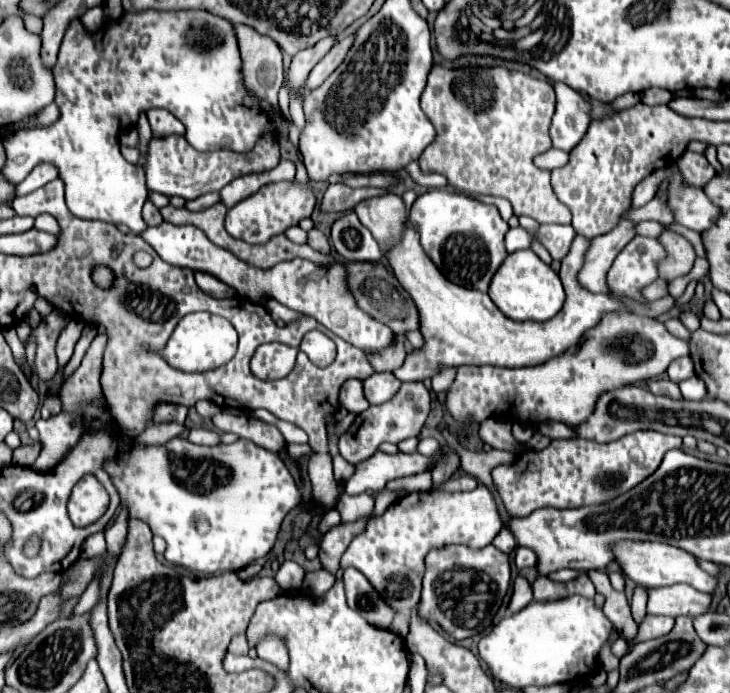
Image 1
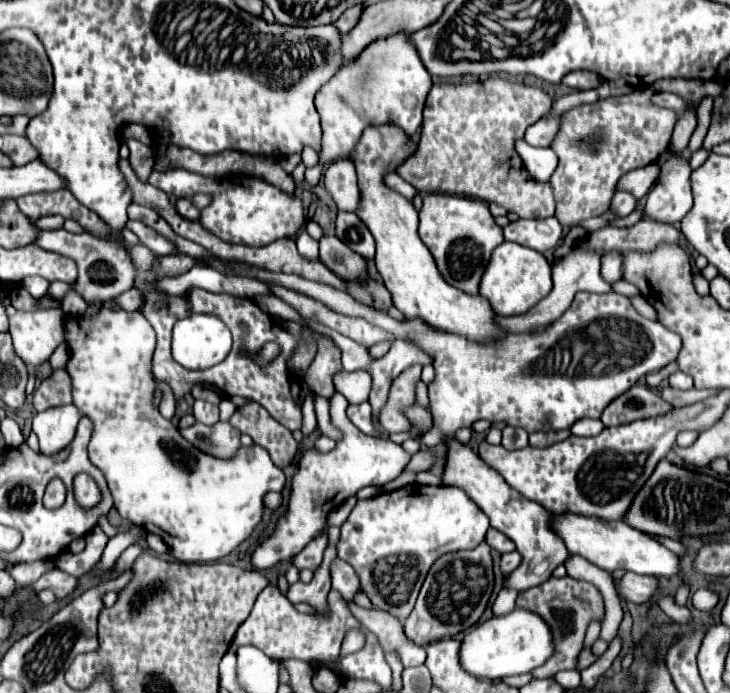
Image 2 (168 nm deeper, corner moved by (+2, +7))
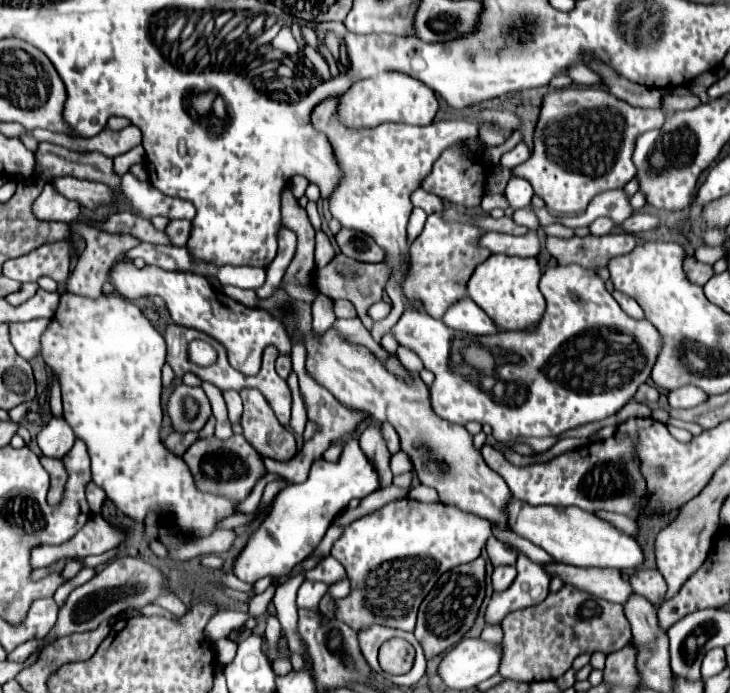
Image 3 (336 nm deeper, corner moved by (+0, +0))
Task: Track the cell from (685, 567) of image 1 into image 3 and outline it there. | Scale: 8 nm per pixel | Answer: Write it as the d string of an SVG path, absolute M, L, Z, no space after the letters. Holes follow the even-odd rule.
M514 500L508 506L508 524L518 536L538 544L554 560L562 564L580 568L592 566L592 568L616 568L616 570L640 570L646 560L644 550L632 536L620 532L616 526L598 518L596 514L588 514L574 506L568 508L528 506L524 502Z

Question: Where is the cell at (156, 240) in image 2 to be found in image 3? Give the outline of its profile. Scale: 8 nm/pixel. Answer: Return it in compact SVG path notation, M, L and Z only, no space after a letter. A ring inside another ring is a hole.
M80 224L78 228L80 236L86 240L86 250L80 254L76 268L72 270L68 282L66 282L66 292L70 294L80 294L84 298L98 298L102 292L102 286L106 282L108 270L110 266L130 248L138 246L140 242L136 242L136 238L132 238L132 234L108 234L104 230L96 230L88 224Z

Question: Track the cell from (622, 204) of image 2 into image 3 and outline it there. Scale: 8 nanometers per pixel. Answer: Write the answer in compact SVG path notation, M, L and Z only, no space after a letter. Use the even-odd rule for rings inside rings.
M598 218L598 220L594 220L592 222L592 226L590 226L590 232L592 234L598 234L598 236L602 236L602 234L610 234L612 230L614 230L614 220L610 220L610 218Z

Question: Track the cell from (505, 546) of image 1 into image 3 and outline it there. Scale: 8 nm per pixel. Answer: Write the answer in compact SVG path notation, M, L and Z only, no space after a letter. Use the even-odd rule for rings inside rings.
M490 536L486 542L486 552L492 560L494 566L502 566L502 564L514 564L516 562L516 550L510 548L508 544L500 542L496 536Z

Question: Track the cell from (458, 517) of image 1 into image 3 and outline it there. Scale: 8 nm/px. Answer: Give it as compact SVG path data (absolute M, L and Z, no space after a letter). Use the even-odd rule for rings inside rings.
M412 498L394 500L380 510L354 520L346 526L330 552L346 568L352 584L352 594L344 600L336 600L336 618L354 630L382 624L412 632L418 606L440 574L452 566L476 560L490 534L492 524L476 514L442 502L424 504Z

